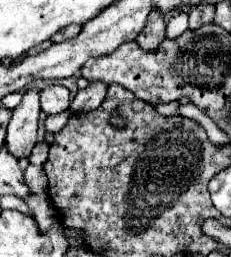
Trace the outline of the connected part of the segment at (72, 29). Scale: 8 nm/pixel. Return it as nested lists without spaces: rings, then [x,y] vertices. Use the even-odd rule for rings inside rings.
[[[68,25],[68,27],[64,27],[60,33],[56,33],[50,41],[52,41],[52,43],[62,43],[62,41],[66,41],[66,39],[76,37],[78,33],[80,33],[80,25]]]

